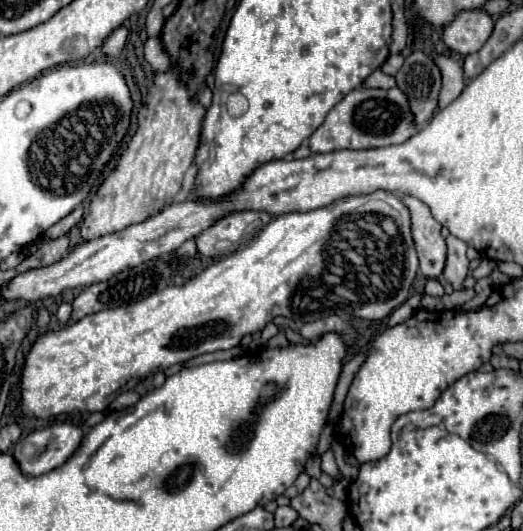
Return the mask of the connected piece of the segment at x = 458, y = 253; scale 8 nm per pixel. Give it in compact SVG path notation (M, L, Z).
M454 235L446 237L446 267L444 267L444 277L454 285L454 289L462 287L464 277L468 275L468 257L466 257L466 243L460 241Z

